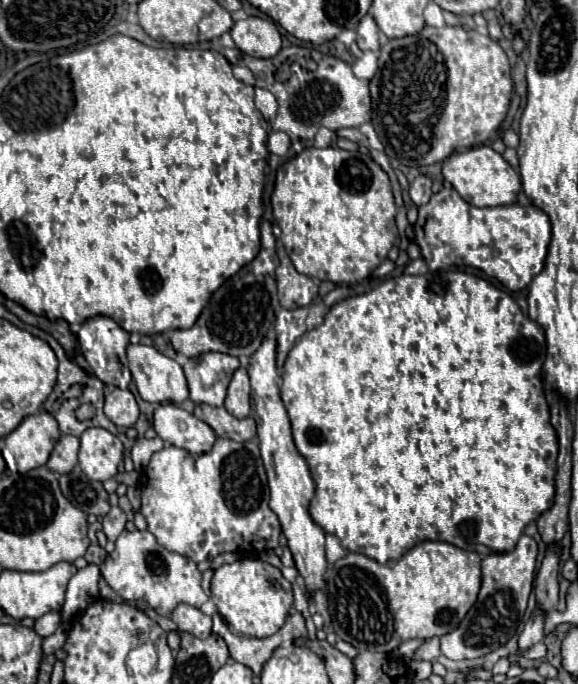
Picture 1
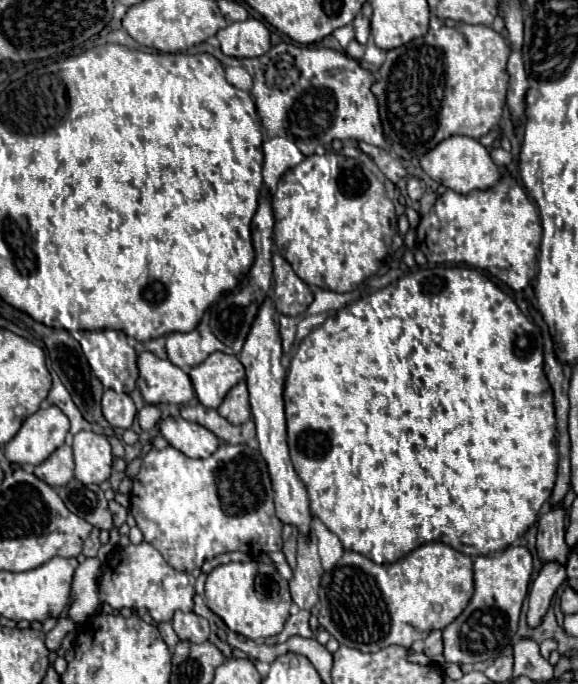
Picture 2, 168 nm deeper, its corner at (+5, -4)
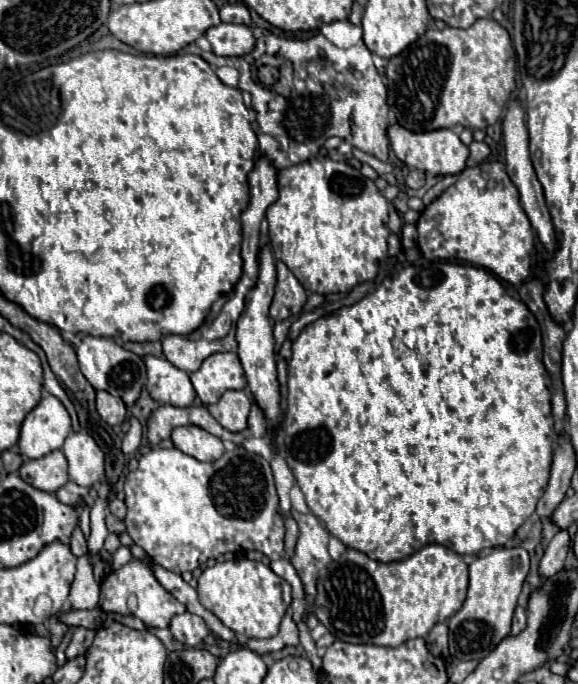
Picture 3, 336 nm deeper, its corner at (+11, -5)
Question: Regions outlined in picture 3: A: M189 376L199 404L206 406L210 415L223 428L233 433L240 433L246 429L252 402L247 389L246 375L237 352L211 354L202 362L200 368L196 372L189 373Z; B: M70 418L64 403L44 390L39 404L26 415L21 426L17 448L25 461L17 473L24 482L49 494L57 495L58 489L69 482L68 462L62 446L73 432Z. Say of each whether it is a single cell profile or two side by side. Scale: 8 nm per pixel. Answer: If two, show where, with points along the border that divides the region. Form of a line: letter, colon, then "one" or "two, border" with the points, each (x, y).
A: two, border (247, 391), (243, 389), (228, 389), (216, 401), (206, 406)
B: two, border (61, 449), (53, 449), (40, 457), (24, 459)

